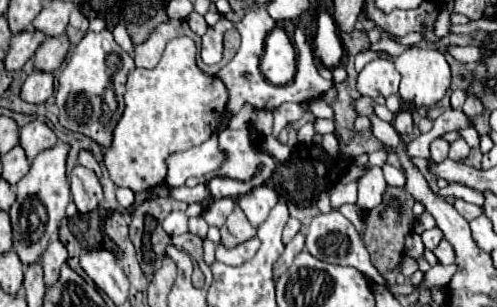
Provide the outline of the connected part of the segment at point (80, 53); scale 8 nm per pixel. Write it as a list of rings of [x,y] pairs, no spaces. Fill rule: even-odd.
[[[109,29],[101,33],[87,31],[81,43],[73,49],[65,71],[59,77],[55,105],[59,107],[59,123],[75,133],[87,135],[99,145],[107,147],[113,139],[113,129],[123,115],[125,81],[131,69],[131,55],[123,51]],[[107,93],[107,101],[105,101]]]

